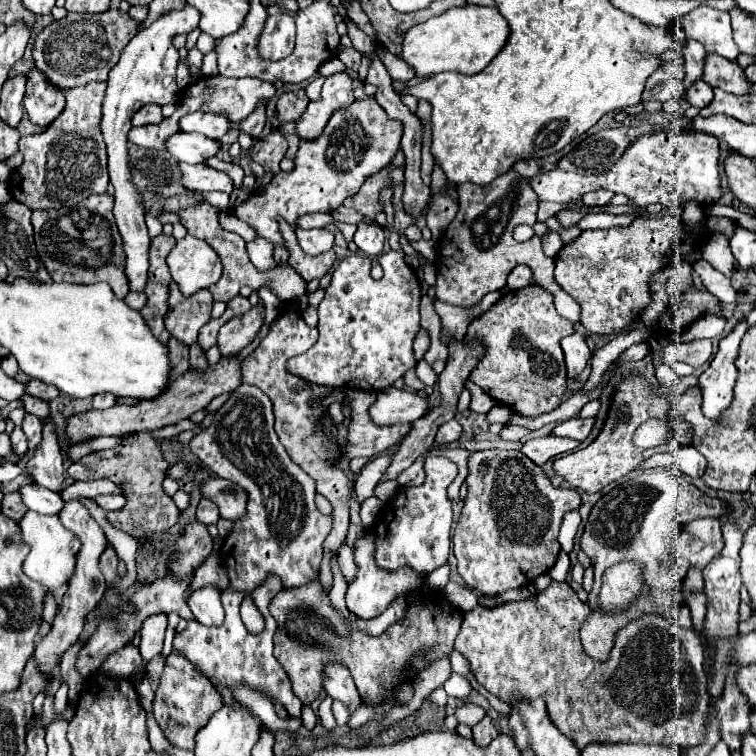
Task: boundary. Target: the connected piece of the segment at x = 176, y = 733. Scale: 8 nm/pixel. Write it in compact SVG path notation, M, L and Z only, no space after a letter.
M173 650L165 660L161 682L153 698L153 714L165 738L175 748L193 750L195 734L199 732L199 728L203 728L209 722L213 712L217 712L221 706L223 706L223 698L217 692L217 688L211 684L211 680L205 674L201 674L181 652Z

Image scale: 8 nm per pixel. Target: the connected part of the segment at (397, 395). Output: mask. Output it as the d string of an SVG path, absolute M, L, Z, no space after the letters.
M389 386L377 394L377 402L371 406L371 418L373 422L381 424L403 424L403 422L415 422L417 418L425 416L431 410L431 404L427 398L421 398L415 392L399 390L395 386Z

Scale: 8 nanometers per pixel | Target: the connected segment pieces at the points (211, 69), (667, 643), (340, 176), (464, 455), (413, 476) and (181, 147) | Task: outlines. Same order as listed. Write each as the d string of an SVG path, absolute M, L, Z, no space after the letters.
M211 51L209 54L205 54L202 63L201 72L203 76L218 75L217 55L215 51Z
M567 582L551 586L527 600L507 602L495 608L473 608L463 616L455 648L467 658L471 674L491 694L509 702L509 698L545 698L553 724L583 750L591 742L651 742L693 748L705 740L709 726L709 692L703 674L703 644L693 630L683 630L675 622L657 616L645 616L631 622L617 634L609 662L593 662L579 640L579 628L593 610L579 602Z
M375 98L355 100L351 106L337 110L325 126L317 142L301 142L295 168L291 172L279 172L263 194L251 194L251 198L235 208L235 216L245 220L257 230L257 236L267 238L273 244L283 244L277 232L277 216L289 220L295 228L297 218L309 212L333 212L345 198L359 192L361 184L383 170L399 150L401 122L391 120Z
M445 448L445 452L443 452L447 458L451 458L455 464L457 464L457 468L459 468L459 474L455 476L455 480L451 482L451 486L449 486L449 496L457 496L459 494L459 486L463 484L463 480L467 478L467 474L469 474L469 468L467 468L467 460L469 460L469 456L473 454L471 450L465 450L465 448Z
M423 456L415 458L415 462L399 474L397 482L399 482L401 486L421 486L421 482L423 482L423 478L425 478L425 472L423 472L423 460L425 460Z
M179 132L173 134L173 138L169 138L167 142L167 150L185 164L201 164L207 158L215 156L221 150L221 142L219 140L211 140L203 134L193 134L193 132Z

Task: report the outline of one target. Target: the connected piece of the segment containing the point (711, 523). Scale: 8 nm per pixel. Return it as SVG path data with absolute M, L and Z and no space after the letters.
M699 518L683 526L679 538L675 540L677 556L689 560L691 566L705 568L723 550L721 520Z

